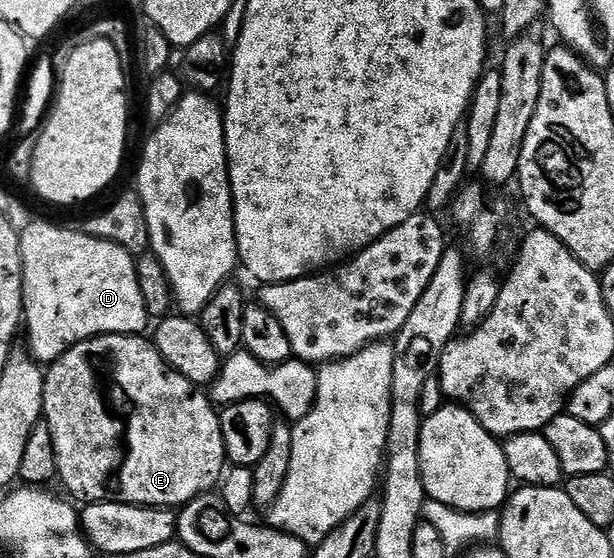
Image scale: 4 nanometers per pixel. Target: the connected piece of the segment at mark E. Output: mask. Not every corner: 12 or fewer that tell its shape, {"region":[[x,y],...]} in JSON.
{"region":[[143,335],[45,375],[59,482],[179,509],[225,475],[220,412]]}

